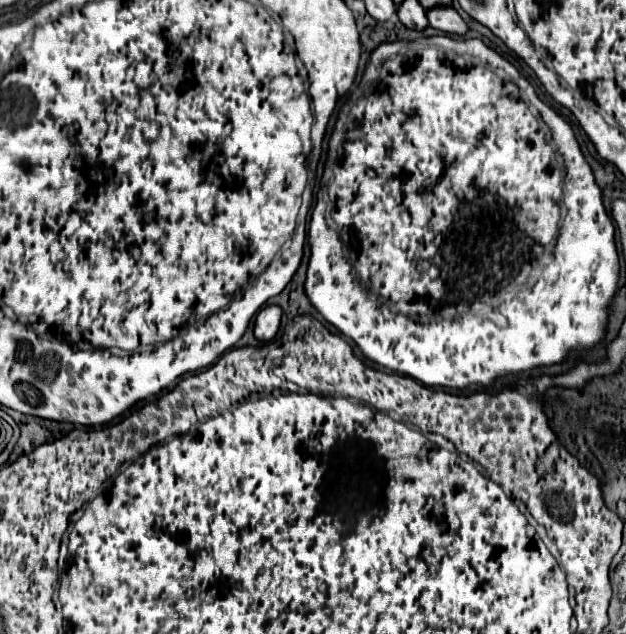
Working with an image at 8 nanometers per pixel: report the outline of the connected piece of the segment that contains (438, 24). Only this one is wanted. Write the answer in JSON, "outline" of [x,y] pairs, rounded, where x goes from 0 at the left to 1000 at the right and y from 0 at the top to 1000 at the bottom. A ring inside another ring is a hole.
{"outline":[[[692,9],[682,16],[682,28],[685,38],[704,50],[714,54],[743,54],[746,50],[746,38],[740,35],[740,28],[730,22],[730,16],[724,9]]]}

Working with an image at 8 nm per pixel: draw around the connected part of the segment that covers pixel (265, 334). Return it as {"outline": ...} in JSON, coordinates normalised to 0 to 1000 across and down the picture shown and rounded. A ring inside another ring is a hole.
{"outline":[[[433,479],[433,483],[417,486],[417,492],[407,502],[407,517],[404,517],[407,533],[417,539],[433,536],[446,521],[446,508],[449,508],[449,486],[446,483]]]}

